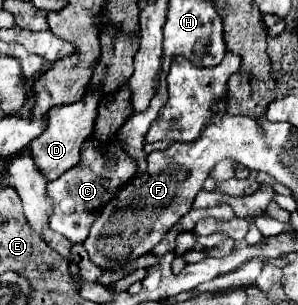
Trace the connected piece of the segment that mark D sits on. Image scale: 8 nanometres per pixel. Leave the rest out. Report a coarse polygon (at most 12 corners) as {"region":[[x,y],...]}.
{"region":[[102,91],[48,111],[30,143],[38,171],[58,179],[80,161]]}

